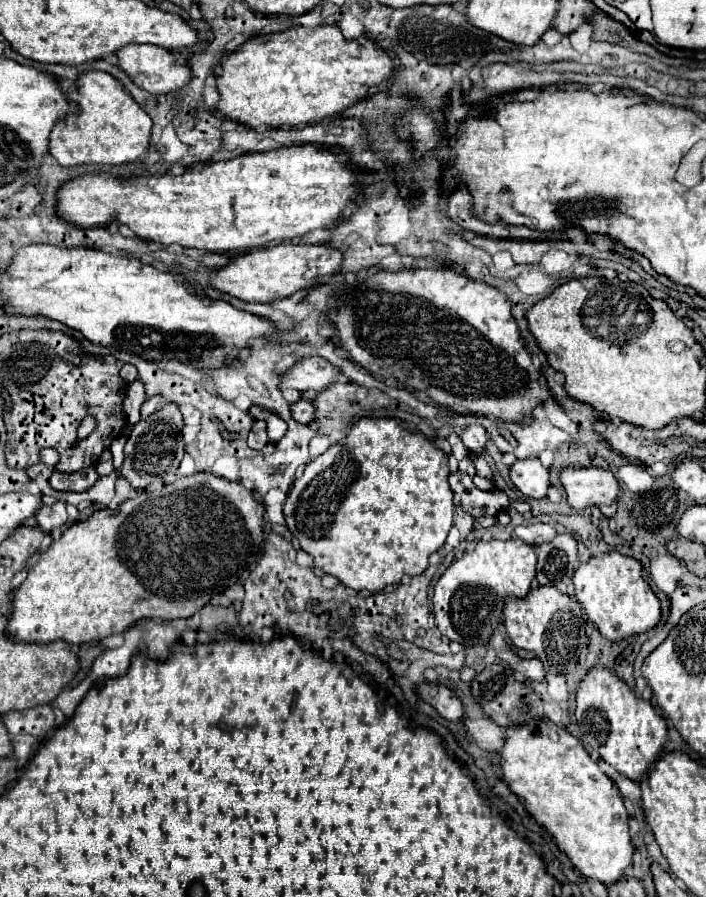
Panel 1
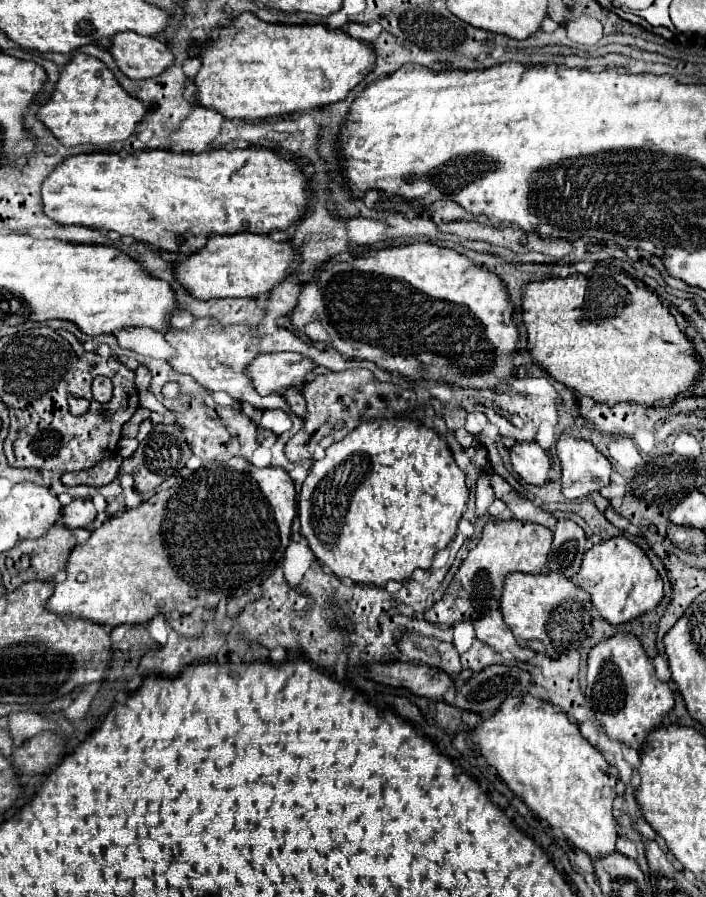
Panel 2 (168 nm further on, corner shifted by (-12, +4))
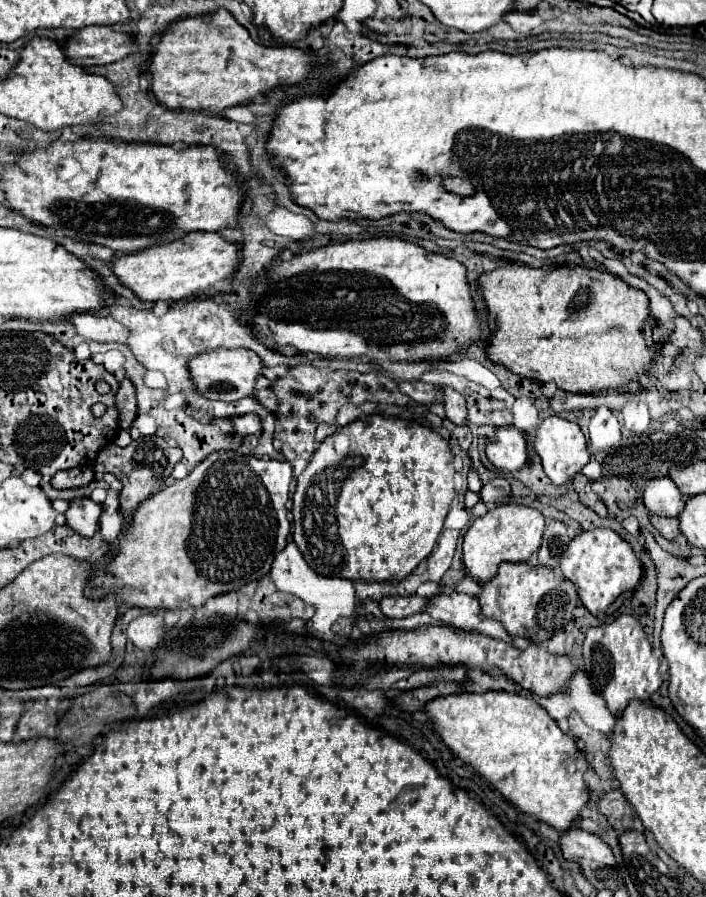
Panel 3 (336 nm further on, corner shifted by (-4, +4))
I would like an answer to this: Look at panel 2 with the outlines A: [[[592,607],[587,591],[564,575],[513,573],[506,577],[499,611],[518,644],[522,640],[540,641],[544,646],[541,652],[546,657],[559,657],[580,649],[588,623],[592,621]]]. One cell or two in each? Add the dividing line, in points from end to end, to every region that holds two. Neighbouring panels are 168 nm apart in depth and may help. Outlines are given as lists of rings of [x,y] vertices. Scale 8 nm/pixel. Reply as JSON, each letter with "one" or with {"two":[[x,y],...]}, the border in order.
{"A":"one"}

